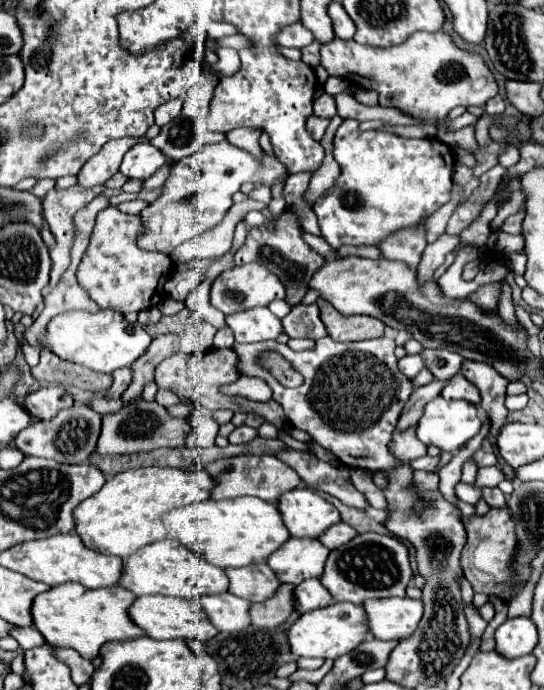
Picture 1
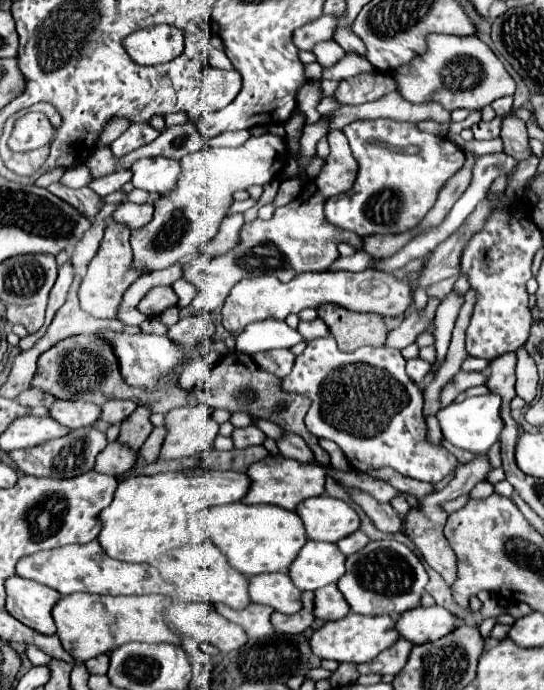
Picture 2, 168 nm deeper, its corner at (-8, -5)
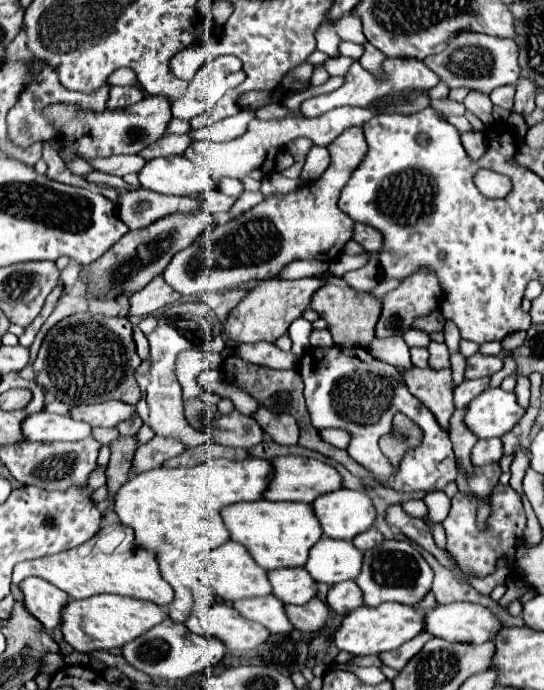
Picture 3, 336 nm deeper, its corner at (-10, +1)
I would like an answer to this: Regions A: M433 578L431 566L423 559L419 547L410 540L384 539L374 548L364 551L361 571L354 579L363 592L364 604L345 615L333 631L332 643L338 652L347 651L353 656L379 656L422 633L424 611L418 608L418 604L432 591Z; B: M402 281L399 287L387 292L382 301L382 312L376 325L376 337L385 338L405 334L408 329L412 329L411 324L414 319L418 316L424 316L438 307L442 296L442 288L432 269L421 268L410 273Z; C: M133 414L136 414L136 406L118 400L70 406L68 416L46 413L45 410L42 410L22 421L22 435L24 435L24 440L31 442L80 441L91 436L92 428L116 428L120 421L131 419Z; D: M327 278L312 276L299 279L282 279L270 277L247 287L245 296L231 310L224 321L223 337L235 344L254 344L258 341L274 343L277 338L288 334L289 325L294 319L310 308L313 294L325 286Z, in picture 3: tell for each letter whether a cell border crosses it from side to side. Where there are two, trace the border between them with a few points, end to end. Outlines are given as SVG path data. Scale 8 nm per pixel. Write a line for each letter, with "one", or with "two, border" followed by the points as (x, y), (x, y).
A: two, border (363, 604), (375, 607), (385, 601), (396, 601), (417, 607)
B: one
C: two, border (68, 416), (83, 420), (92, 427)
D: one

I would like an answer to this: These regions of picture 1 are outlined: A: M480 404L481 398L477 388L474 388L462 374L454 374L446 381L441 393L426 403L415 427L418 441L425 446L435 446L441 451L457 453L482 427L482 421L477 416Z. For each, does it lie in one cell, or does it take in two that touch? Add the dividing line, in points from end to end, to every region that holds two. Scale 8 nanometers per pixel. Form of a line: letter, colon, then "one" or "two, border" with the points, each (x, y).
A: two, border (439, 394), (446, 399), (461, 399), (472, 402), (479, 408)

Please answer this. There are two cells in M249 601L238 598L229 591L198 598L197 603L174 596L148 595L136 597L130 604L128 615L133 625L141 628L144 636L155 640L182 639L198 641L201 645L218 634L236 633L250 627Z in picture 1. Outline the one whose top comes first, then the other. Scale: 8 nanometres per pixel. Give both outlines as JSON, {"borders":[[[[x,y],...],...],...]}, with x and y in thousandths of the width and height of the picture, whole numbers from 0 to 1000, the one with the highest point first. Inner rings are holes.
{"borders":[[[[421,857],[364,867],[388,904],[408,917],[434,917],[460,909],[456,890],[460,874],[450,867],[438,867]]],[[[272,862],[250,865],[239,875],[235,891],[244,906],[259,910],[265,922],[285,928],[335,926],[364,929],[369,935],[401,919],[401,913],[379,894],[371,878],[336,867],[300,862]]]]}

